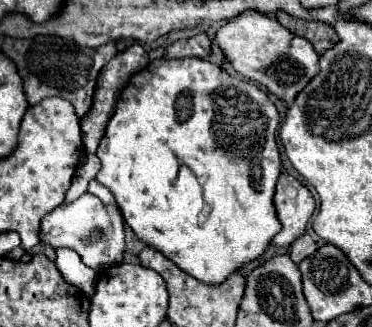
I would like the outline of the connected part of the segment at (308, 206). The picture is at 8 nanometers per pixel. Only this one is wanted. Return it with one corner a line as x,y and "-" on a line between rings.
283,172
277,180
275,208
283,228
273,238
273,244
291,246
291,242
305,232
305,226
315,212
313,194
297,178

